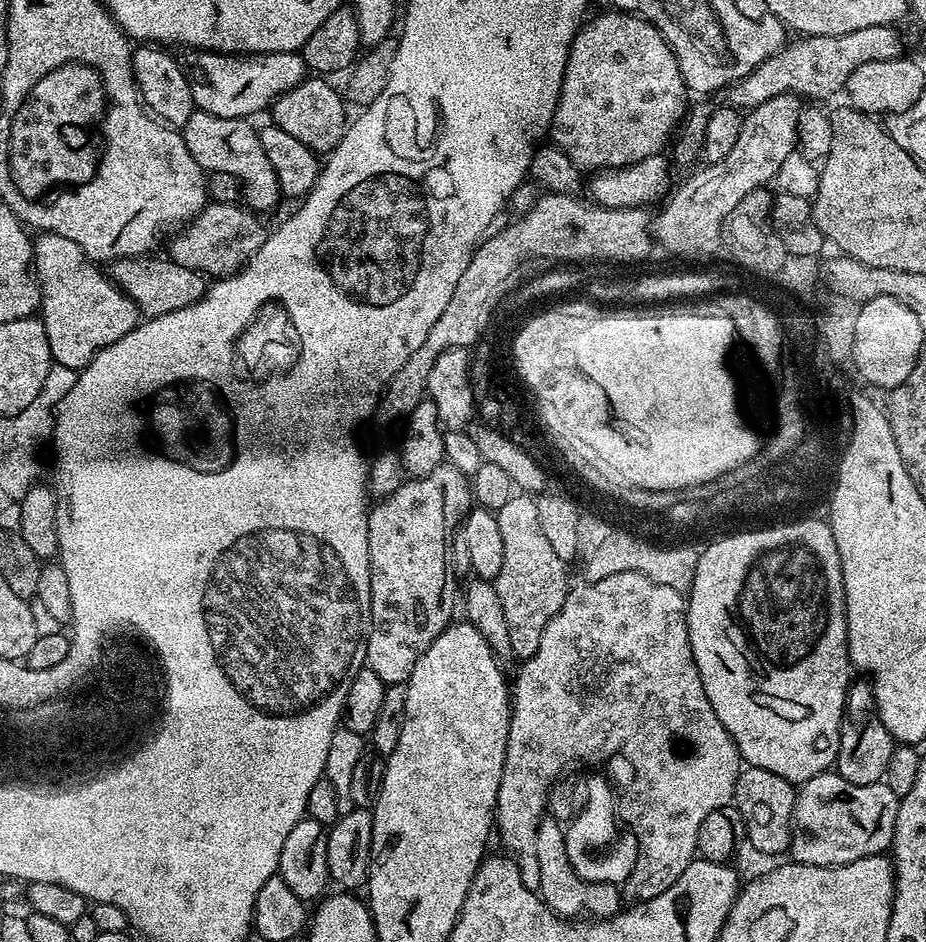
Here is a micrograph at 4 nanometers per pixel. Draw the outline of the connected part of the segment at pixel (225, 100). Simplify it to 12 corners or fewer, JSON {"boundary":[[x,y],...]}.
{"boundary":[[299,51],[183,53],[197,109],[253,118],[310,69]]}

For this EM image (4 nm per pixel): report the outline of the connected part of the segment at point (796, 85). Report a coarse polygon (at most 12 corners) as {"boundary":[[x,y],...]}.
{"boundary":[[850,34],[804,36],[728,89],[737,110],[812,102],[858,70]]}

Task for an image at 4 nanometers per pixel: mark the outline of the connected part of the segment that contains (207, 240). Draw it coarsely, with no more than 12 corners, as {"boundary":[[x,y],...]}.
{"boundary":[[211,201],[171,242],[184,268],[223,275],[263,246],[255,213]]}

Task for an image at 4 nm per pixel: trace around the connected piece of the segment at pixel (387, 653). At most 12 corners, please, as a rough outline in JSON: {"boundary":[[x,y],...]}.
{"boundary":[[441,462],[368,513],[367,667],[404,684],[453,623],[470,480]]}

